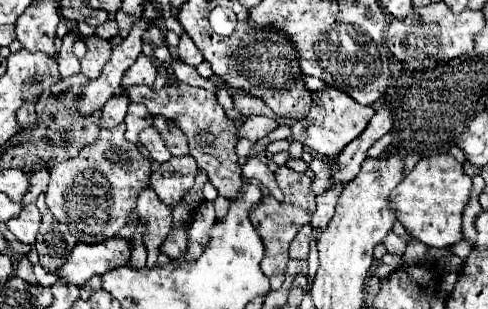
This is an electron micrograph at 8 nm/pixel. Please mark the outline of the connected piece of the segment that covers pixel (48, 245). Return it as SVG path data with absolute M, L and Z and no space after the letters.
M40 196L36 200L36 206L42 214L42 224L40 224L40 232L36 236L34 248L40 254L42 268L48 272L58 272L64 266L70 250L74 248L76 238L52 218L52 214L44 202L44 196Z

